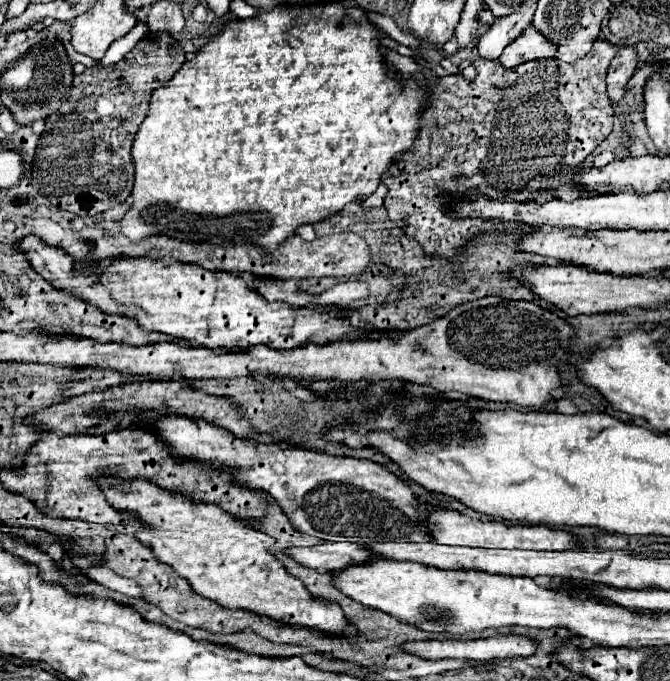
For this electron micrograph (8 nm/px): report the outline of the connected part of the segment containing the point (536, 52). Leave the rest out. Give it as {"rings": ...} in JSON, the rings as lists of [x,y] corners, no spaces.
{"rings":[[[530,26],[526,28],[526,32],[522,32],[522,36],[518,36],[504,48],[500,62],[506,68],[514,68],[528,60],[554,58],[554,56],[556,56],[556,44],[546,40],[534,26]]]}

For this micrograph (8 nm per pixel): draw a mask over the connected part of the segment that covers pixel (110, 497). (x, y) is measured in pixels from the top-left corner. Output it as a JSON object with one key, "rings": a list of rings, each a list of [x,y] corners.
{"rings":[[[98,476],[98,486],[102,488],[106,500],[118,510],[118,512],[134,512],[142,520],[142,530],[136,534],[136,538],[146,544],[156,560],[162,560],[170,564],[182,578],[188,580],[188,584],[200,594],[206,596],[220,606],[226,608],[242,608],[256,614],[266,614],[278,622],[292,624],[292,626],[306,626],[316,628],[320,632],[328,634],[342,634],[342,636],[356,636],[358,630],[348,624],[344,618],[344,612],[338,604],[326,602],[320,598],[312,598],[312,594],[304,588],[302,582],[298,582],[294,576],[286,572],[286,568],[266,550],[274,544],[274,538],[254,530],[250,526],[244,526],[244,522],[236,520],[228,512],[224,512],[220,506],[214,504],[192,504],[186,496],[178,492],[166,492],[164,488],[158,488],[156,484],[148,480],[118,480],[114,476]]]}

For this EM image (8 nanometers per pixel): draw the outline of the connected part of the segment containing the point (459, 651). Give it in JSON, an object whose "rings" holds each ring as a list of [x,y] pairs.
{"rings":[[[510,634],[510,636],[492,636],[492,638],[480,638],[480,640],[424,640],[424,642],[406,642],[400,646],[402,652],[414,654],[424,660],[444,660],[444,658],[458,658],[458,660],[474,660],[478,664],[488,664],[496,660],[506,660],[506,658],[528,658],[536,652],[536,642]]]}

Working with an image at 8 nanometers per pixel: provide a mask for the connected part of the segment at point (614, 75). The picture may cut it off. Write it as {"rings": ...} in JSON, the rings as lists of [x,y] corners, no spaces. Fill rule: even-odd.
{"rings":[[[622,46],[616,52],[616,56],[612,58],[606,82],[608,82],[608,96],[614,104],[624,96],[626,84],[628,84],[628,80],[632,78],[634,70],[636,70],[636,60],[638,58],[636,58],[634,46]]]}

